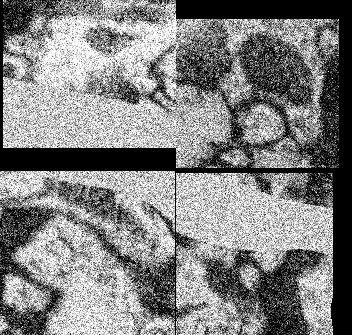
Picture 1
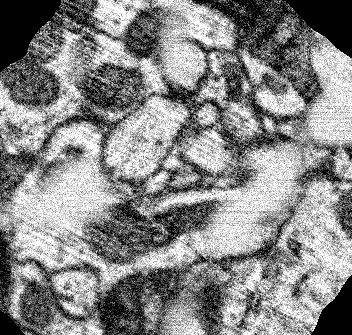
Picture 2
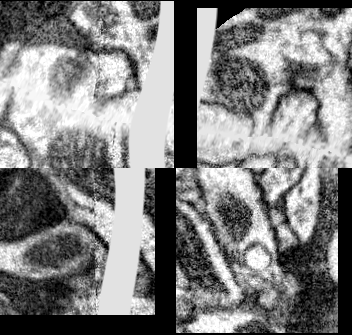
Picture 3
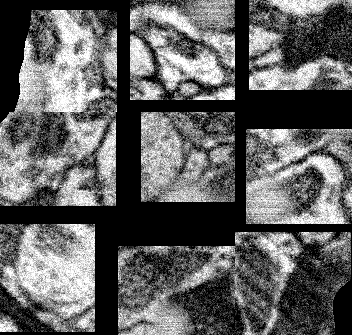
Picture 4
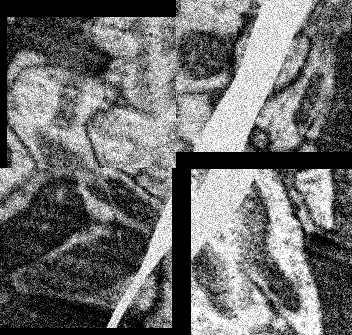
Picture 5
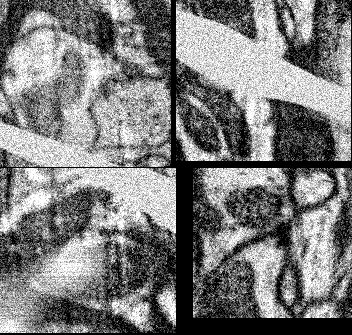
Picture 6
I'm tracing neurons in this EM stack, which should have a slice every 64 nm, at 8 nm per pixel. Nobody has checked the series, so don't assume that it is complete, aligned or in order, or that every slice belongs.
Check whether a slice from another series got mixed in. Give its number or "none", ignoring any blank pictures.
none

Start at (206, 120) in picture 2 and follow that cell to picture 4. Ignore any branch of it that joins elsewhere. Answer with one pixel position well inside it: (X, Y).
(188, 89)

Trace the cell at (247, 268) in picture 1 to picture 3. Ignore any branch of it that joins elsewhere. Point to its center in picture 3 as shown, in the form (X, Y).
(287, 241)

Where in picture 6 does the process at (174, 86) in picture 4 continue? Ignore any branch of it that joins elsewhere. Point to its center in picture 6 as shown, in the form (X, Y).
(326, 238)

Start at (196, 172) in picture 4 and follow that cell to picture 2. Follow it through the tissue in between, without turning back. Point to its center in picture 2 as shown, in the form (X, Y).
(154, 185)

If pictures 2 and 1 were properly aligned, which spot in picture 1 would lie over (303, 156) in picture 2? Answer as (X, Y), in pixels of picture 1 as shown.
(238, 292)

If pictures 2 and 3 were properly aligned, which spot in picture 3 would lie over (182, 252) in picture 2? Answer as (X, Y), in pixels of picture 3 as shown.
(84, 203)

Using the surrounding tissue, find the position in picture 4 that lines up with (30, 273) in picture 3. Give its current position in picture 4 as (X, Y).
(274, 318)

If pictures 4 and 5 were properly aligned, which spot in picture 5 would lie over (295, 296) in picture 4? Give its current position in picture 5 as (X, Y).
(58, 316)

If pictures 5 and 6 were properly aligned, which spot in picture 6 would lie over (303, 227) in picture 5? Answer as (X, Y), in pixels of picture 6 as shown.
(284, 39)

